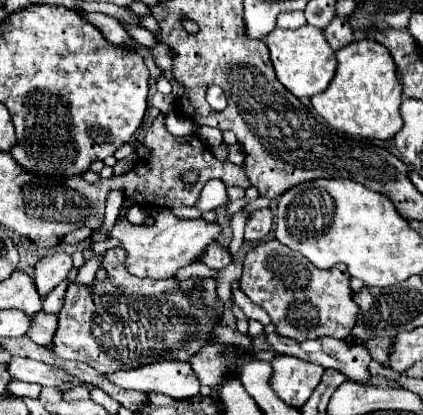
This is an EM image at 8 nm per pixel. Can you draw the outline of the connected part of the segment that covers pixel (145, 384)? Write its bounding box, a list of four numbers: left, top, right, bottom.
[108,360,200,398]

